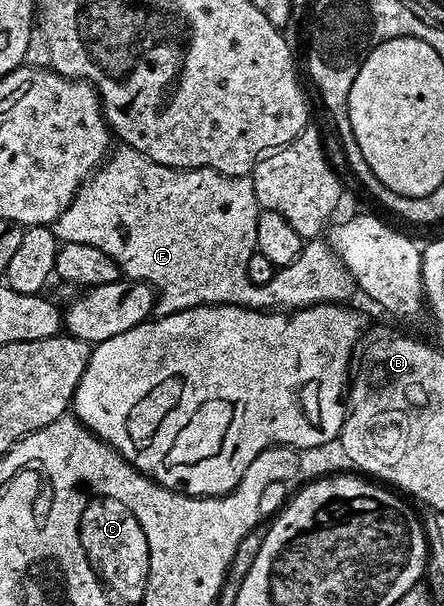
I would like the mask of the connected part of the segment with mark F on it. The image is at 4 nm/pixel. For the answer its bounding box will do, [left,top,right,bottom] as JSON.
[51,145,356,311]

